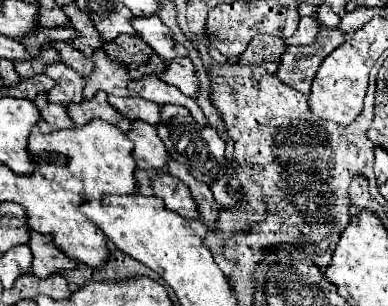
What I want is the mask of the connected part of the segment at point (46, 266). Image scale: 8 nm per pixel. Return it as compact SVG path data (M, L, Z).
M30 229L28 247L32 249L32 273L40 279L60 271L60 269L74 269L76 261L66 257L52 241L50 235L40 235L38 231Z

